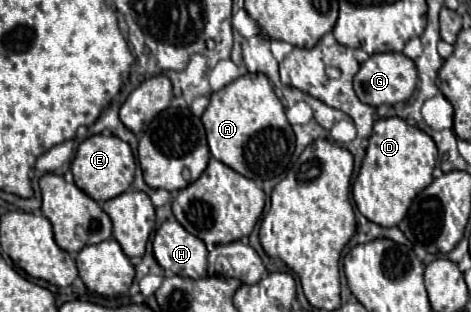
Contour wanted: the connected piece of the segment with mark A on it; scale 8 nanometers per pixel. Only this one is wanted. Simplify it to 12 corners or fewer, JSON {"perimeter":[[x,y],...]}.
{"perimeter":[[265,74],[213,92],[211,154],[263,182],[295,136]]}

